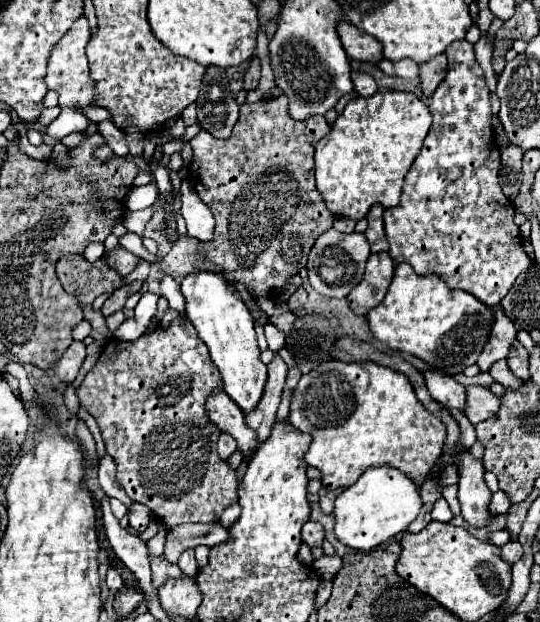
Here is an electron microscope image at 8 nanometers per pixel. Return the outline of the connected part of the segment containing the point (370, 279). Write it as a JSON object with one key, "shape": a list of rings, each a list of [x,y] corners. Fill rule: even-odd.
{"shape":[[[372,253],[366,263],[366,273],[360,285],[356,285],[346,297],[350,309],[356,315],[368,315],[386,295],[394,275],[394,261],[388,253]]]}

